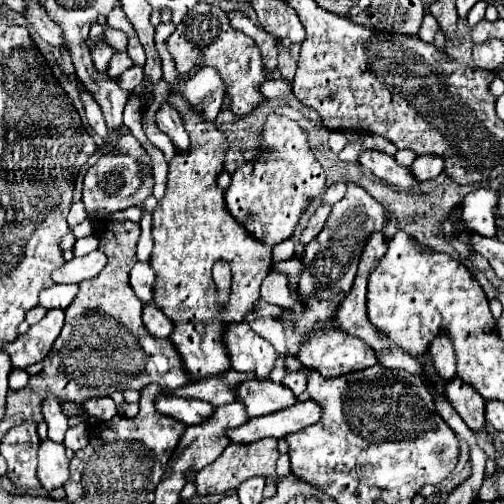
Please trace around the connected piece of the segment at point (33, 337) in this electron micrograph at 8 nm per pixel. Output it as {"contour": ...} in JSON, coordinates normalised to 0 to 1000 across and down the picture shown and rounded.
{"contour":[[[101,613],[85,637],[73,645],[62,645],[62,653],[50,665],[38,665],[30,677],[10,681],[10,696],[18,700],[30,732],[54,732],[58,724],[69,724],[85,716],[85,708],[101,696],[113,665],[121,661],[129,621],[121,613]]]}

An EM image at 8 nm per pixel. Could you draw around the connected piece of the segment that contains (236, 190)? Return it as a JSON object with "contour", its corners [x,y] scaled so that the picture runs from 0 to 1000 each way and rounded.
{"contour":[[[534,228],[518,276],[526,300],[518,300],[510,319],[474,331],[458,347],[458,367],[446,379],[446,407],[458,431],[466,431],[498,470],[542,490],[577,470],[609,403],[645,375],[645,343],[609,288],[605,260],[597,260],[585,240]]]}

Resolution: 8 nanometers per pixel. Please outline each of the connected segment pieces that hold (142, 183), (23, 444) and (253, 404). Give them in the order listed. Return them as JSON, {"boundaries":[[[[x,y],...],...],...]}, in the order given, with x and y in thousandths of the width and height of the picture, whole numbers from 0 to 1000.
{"boundaries":[[[[244,308],[228,312],[200,312],[185,331],[173,335],[169,367],[165,367],[165,403],[181,431],[208,435],[228,419],[244,419],[264,407],[284,407],[284,399],[300,387],[304,351],[280,335],[280,327],[264,315]]],[[[69,835],[34,843],[2,875],[2,903],[18,923],[14,946],[42,970],[81,966],[73,950],[73,891],[77,867]]],[[[486,756],[470,768],[470,796],[478,796],[494,819],[494,827],[518,827],[530,819],[550,819],[554,812],[569,812],[589,800],[589,788],[565,764],[550,764],[542,756]]]]}

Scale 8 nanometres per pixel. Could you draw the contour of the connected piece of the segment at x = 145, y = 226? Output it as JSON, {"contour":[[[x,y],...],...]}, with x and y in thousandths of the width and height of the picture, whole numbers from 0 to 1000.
{"contour":[[[284,419],[280,431],[280,470],[272,482],[272,514],[276,518],[292,518],[296,502],[300,502],[300,486],[304,486],[304,470],[300,470],[300,427],[292,419]]]}

